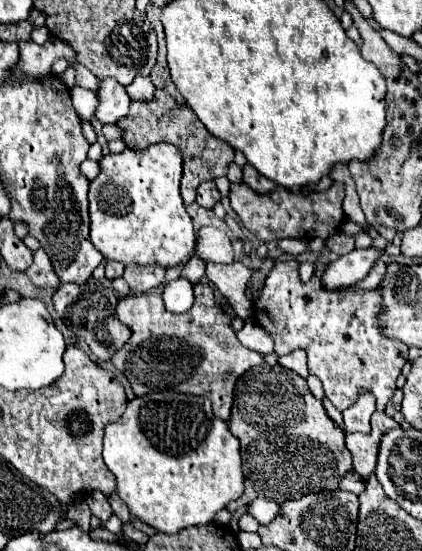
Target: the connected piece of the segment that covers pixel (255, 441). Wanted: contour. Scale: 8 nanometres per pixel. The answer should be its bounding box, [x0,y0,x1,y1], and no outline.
[228,364,352,504]

